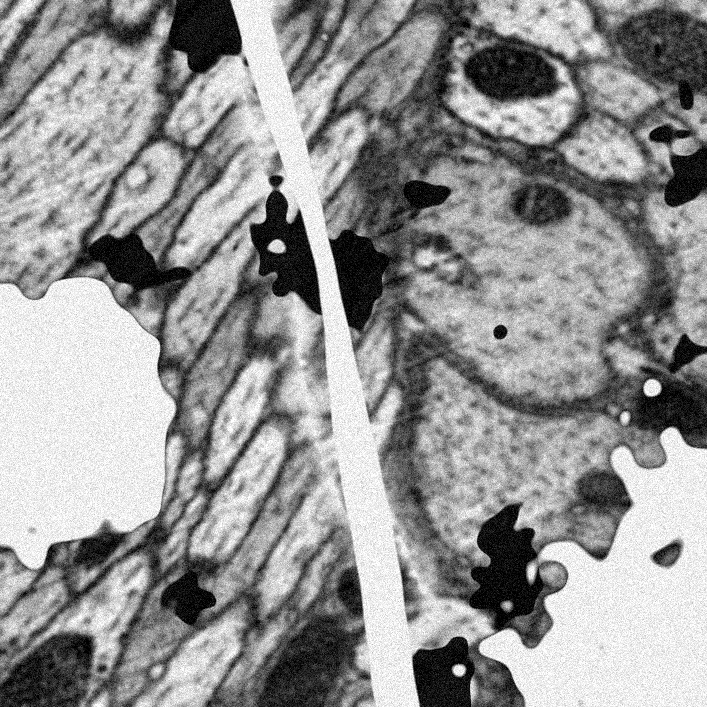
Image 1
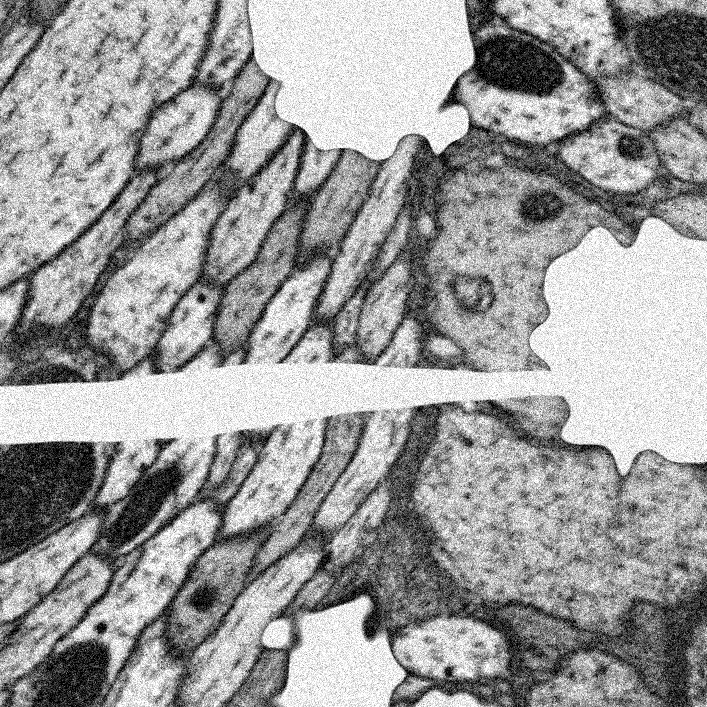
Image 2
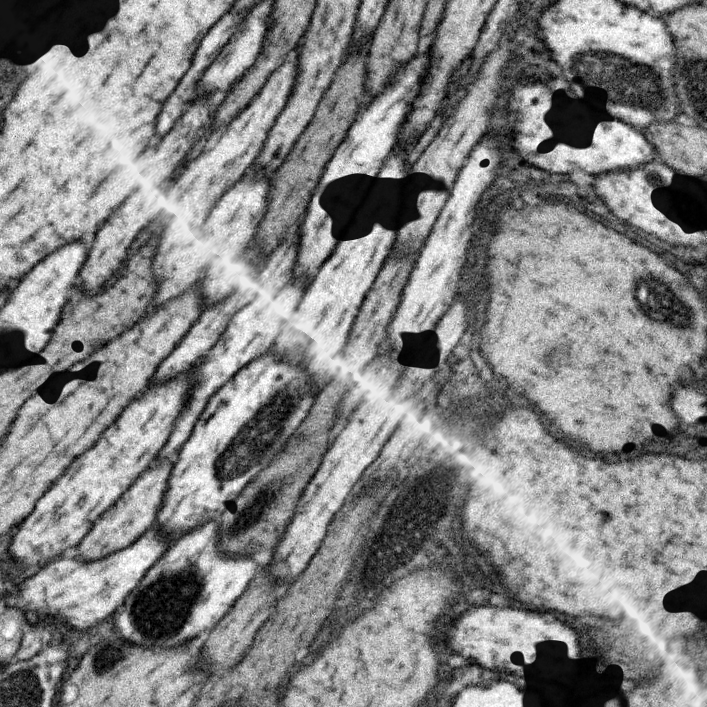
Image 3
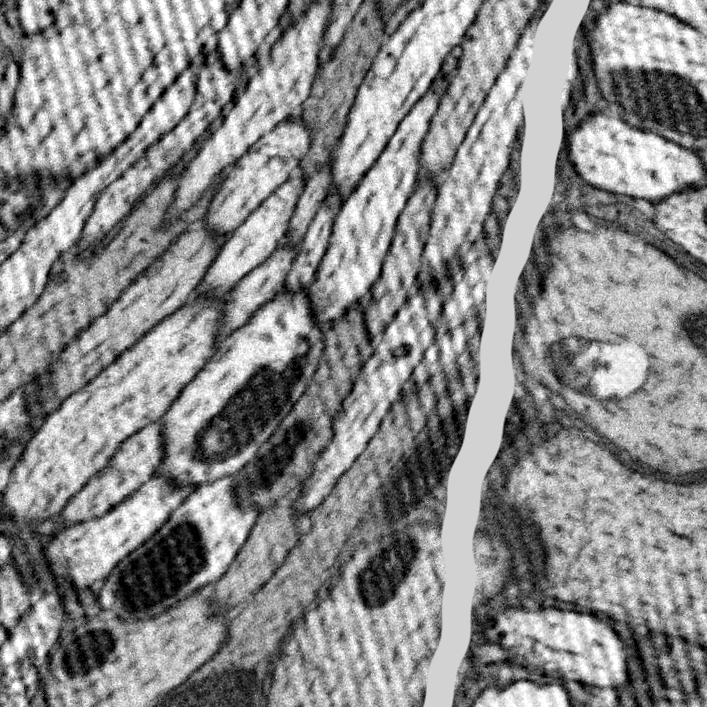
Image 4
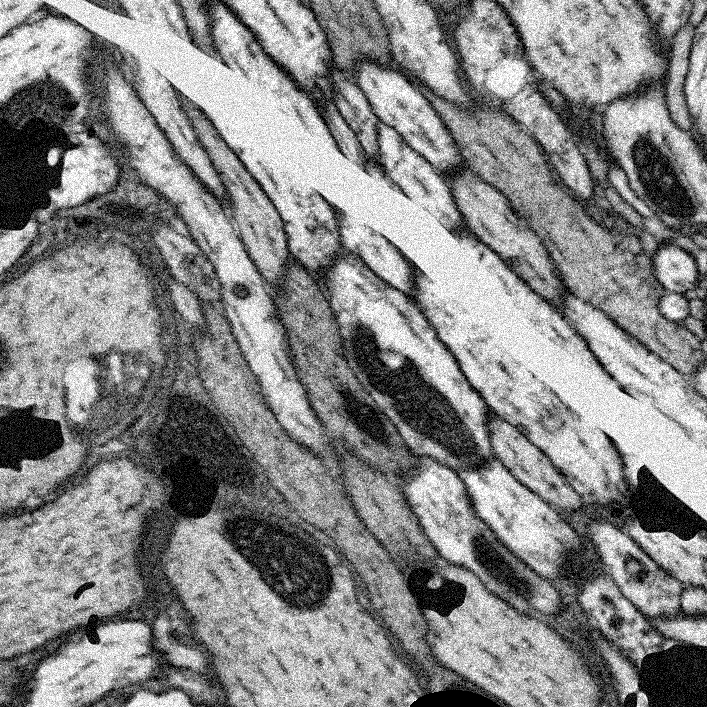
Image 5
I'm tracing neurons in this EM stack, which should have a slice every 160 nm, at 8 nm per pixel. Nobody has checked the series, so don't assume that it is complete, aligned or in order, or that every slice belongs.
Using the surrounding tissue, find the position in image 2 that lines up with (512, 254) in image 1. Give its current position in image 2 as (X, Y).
(499, 255)

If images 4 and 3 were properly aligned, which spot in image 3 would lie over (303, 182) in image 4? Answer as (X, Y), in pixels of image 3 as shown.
(309, 178)

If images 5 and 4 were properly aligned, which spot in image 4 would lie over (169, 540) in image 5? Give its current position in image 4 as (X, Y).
(542, 525)

